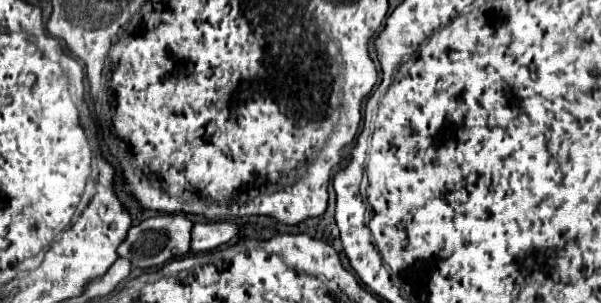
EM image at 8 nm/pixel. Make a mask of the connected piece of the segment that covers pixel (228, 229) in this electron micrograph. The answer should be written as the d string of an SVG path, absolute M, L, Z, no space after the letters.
M208 222L208 224L194 224L190 234L190 252L206 252L220 244L226 244L238 228L228 222Z

